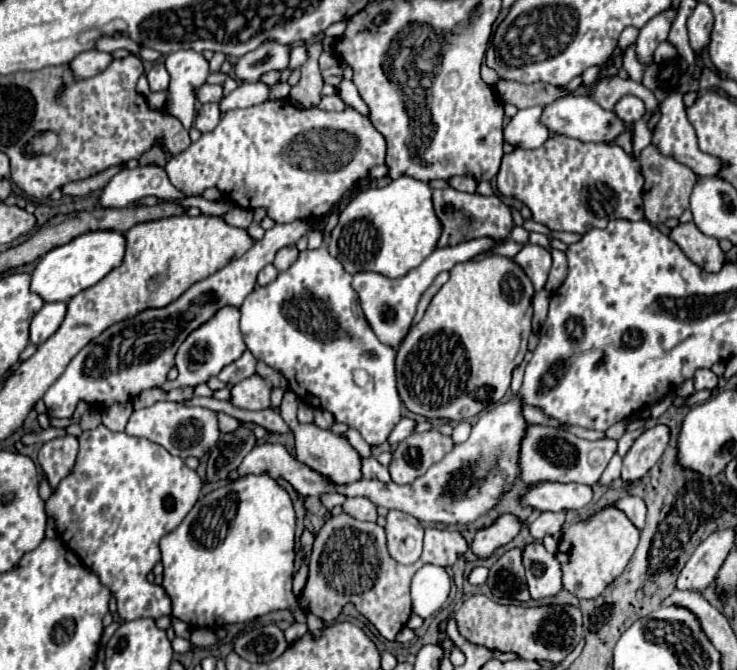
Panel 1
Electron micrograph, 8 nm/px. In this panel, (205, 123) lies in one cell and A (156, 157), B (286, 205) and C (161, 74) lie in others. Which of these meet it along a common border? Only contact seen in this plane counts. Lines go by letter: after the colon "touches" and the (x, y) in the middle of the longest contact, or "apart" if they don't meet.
A: apart
B: touches (215, 126)
C: apart

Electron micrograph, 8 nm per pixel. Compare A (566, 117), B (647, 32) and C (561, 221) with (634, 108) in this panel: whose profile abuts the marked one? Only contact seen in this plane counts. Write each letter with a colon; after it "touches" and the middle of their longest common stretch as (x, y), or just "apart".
A: touches (618, 117)
B: apart
C: touches (638, 121)

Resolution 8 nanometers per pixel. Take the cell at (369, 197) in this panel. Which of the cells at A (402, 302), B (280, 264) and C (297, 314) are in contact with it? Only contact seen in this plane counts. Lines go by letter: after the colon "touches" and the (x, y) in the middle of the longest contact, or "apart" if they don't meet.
A: touches (398, 277)
B: apart
C: touches (337, 260)

